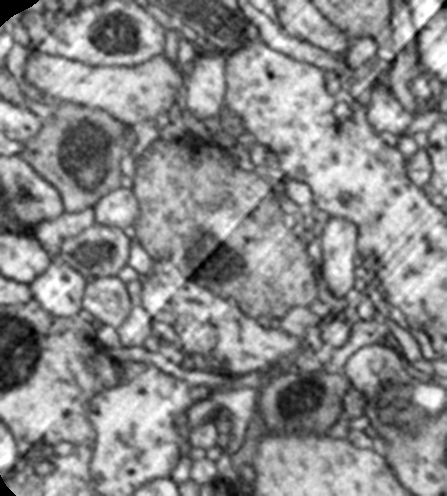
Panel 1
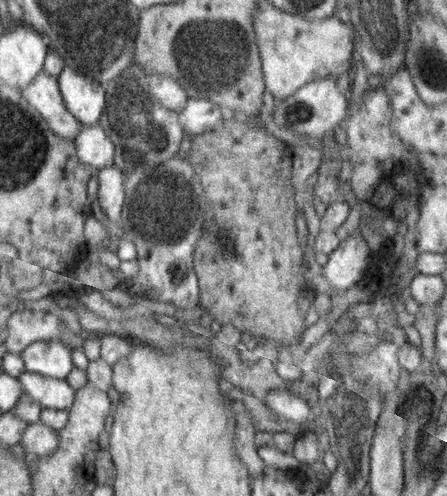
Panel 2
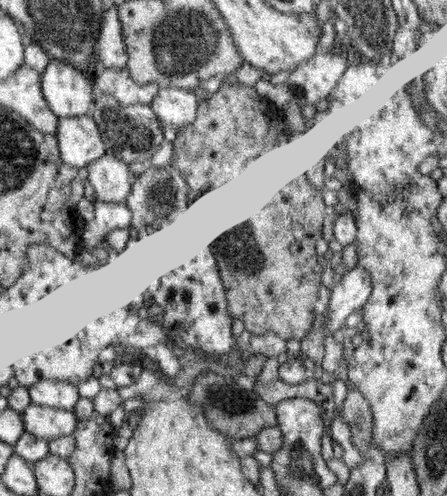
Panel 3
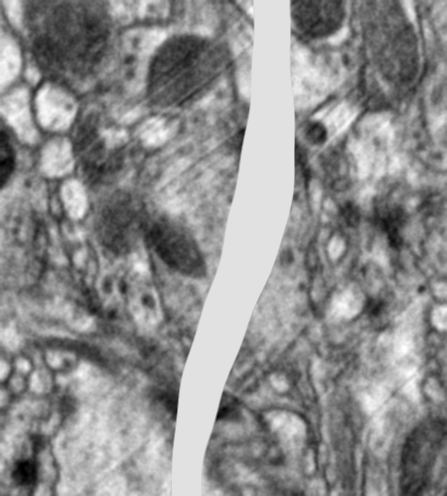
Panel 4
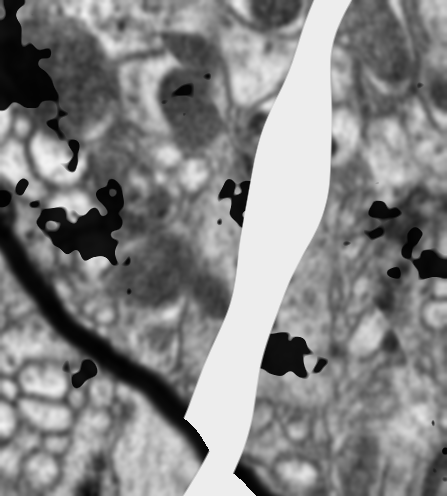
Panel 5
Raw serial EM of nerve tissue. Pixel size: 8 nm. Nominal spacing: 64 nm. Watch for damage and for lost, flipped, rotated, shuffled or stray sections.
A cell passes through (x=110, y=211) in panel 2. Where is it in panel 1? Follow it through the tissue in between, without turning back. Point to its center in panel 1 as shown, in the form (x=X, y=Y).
(x=108, y=299)

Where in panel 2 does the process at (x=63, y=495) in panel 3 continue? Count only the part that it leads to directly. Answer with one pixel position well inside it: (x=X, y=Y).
(x=39, y=439)

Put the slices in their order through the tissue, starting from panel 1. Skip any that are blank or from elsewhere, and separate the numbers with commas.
1, 3, 4, 5, 2

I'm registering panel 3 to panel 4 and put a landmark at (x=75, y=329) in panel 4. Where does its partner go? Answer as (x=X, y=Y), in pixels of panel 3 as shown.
(x=137, y=342)

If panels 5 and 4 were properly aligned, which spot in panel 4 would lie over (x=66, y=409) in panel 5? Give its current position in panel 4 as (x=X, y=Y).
(x=7, y=390)

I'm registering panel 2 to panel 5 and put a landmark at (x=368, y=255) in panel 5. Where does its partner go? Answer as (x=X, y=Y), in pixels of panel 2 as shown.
(x=353, y=225)

